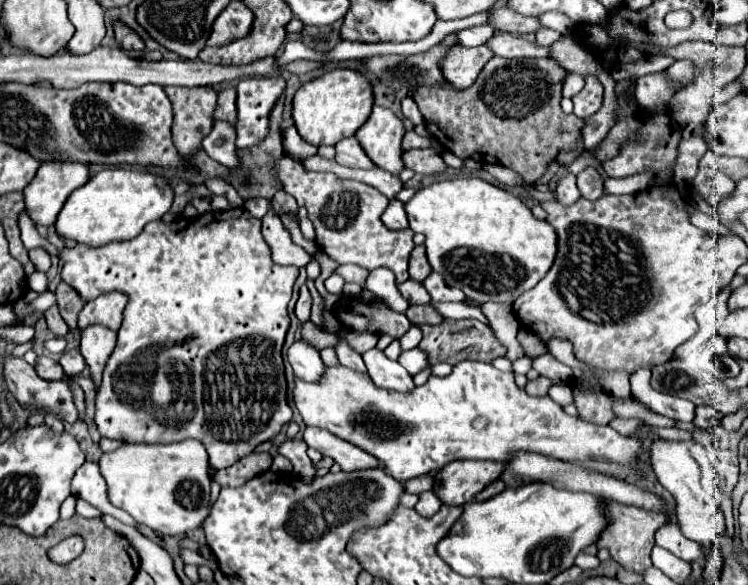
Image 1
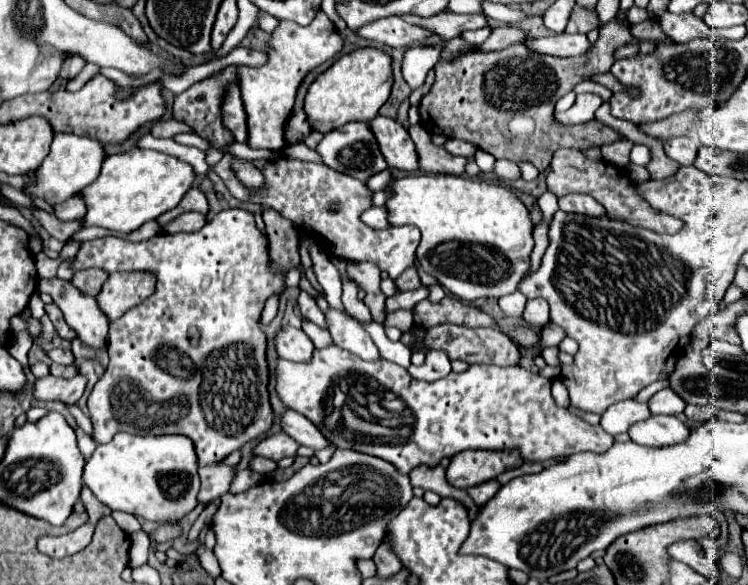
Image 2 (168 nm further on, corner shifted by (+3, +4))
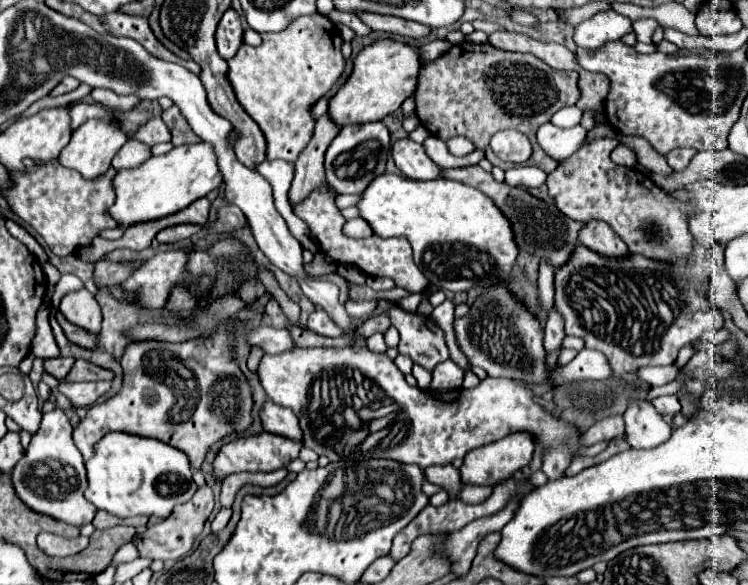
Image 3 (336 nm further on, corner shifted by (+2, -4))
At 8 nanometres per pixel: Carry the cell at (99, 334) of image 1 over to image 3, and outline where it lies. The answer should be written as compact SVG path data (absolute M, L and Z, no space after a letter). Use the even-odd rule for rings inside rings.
M86 289L64 295L58 309L72 325L82 327L92 335L100 333L100 325L102 325L100 305L94 299L94 295L88 293Z

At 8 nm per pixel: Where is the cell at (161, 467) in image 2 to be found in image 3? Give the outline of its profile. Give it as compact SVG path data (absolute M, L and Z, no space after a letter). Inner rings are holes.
M108 433L98 445L92 459L86 461L88 489L84 497L116 517L160 517L172 515L176 505L186 503L196 493L192 467L184 451L156 439L136 437L128 433Z

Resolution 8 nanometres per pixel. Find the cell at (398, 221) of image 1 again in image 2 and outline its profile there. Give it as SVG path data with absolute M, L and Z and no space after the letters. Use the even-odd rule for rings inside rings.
M369 207L367 211L363 211L361 221L365 225L369 225L371 229L385 229L385 227L389 227L389 223L387 223L387 209L383 209L383 207Z

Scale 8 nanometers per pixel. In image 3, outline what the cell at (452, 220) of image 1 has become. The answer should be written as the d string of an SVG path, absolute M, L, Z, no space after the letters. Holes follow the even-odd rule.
M384 173L376 177L374 183L370 183L362 193L358 209L378 237L408 237L414 249L414 263L426 275L426 279L454 293L470 291L474 287L488 289L506 283L520 253L510 219L482 191L472 189L460 181L450 181L444 177L438 177L434 181L412 181L402 175Z

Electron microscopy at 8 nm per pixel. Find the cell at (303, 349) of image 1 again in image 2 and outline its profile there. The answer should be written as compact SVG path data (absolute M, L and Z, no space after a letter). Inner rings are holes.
M281 327L275 335L277 355L289 361L309 361L313 353L311 339L295 327Z

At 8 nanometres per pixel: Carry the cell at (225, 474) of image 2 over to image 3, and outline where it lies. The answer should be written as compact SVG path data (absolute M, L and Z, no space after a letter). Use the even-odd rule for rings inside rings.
M204 485L204 487L200 487L200 489L194 493L194 497L192 497L188 503L176 507L176 511L174 511L168 519L162 519L160 523L148 527L144 533L134 535L132 543L138 547L140 557L162 559L162 561L178 559L178 557L186 555L186 553L192 549L192 543L194 543L196 537L202 533L204 523L206 523L206 519L210 517L212 509L214 509L214 493L212 493L212 489L210 489L208 485Z

